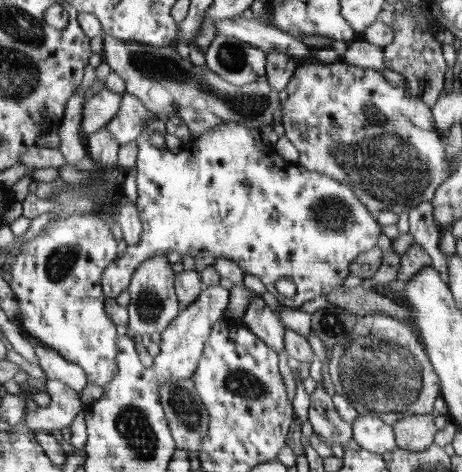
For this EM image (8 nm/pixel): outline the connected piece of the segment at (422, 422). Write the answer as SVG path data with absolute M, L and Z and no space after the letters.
M414 414L393 424L393 431L398 449L418 452L426 450L434 442L437 427L431 414Z

